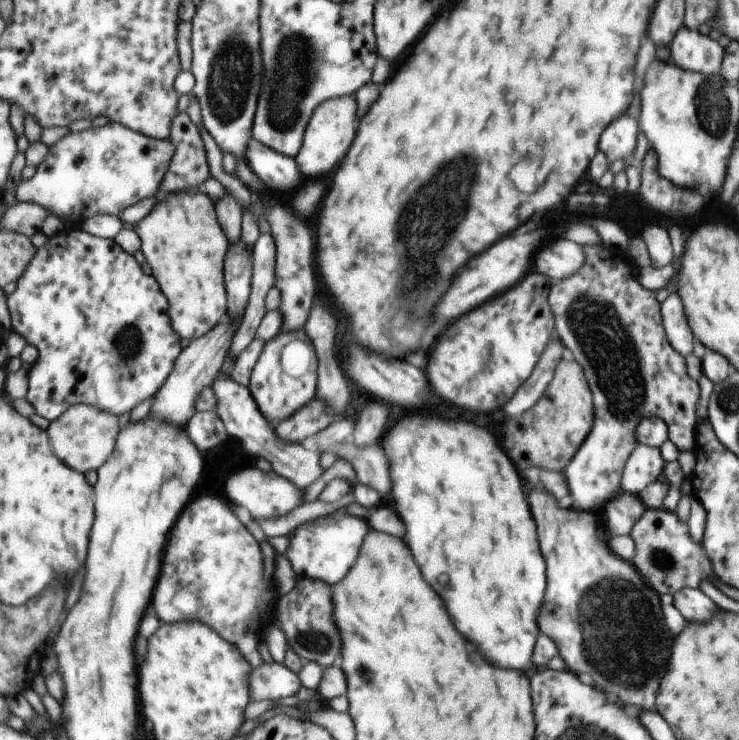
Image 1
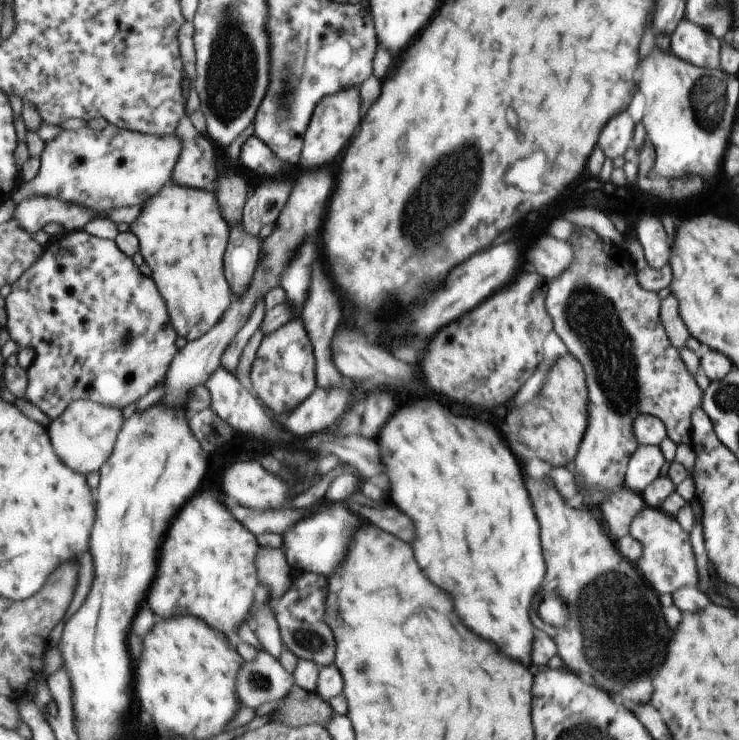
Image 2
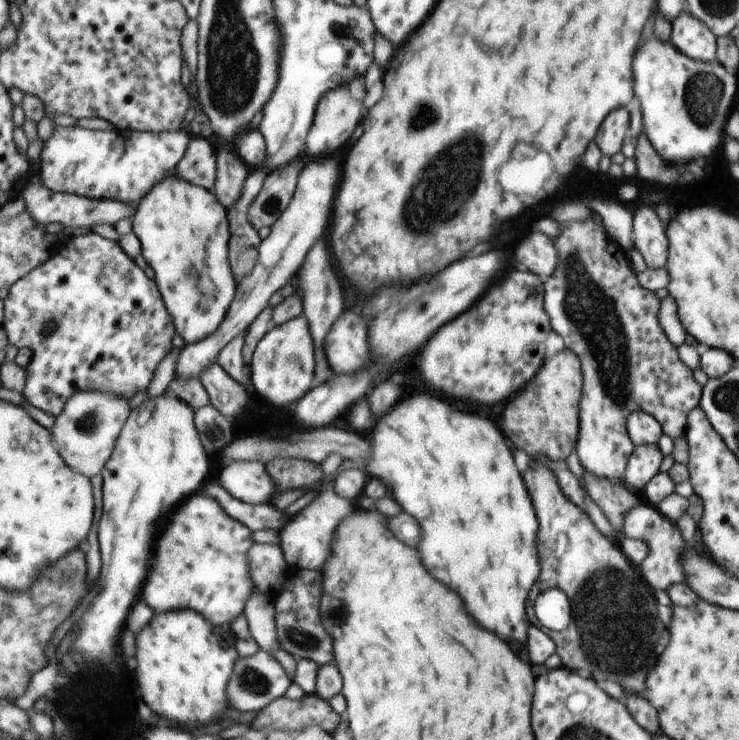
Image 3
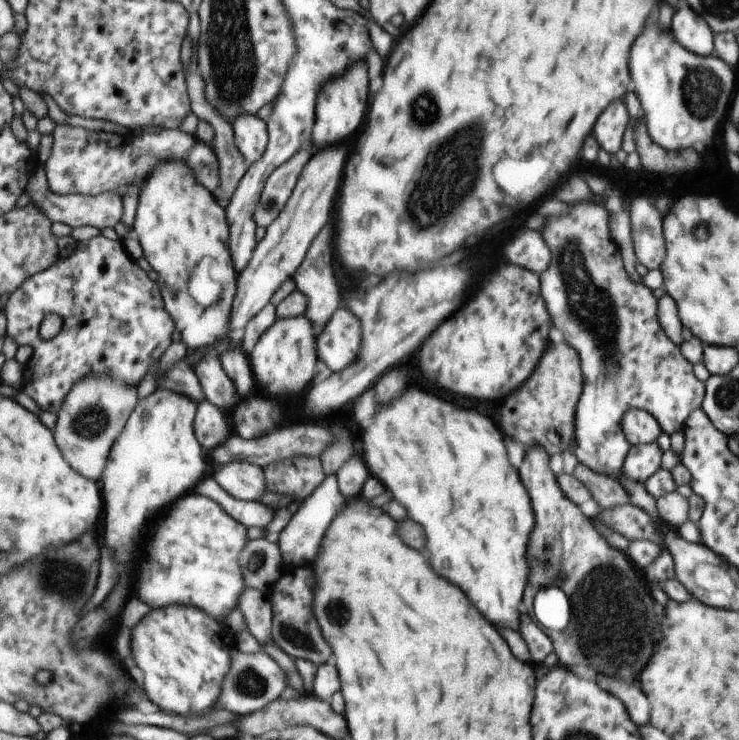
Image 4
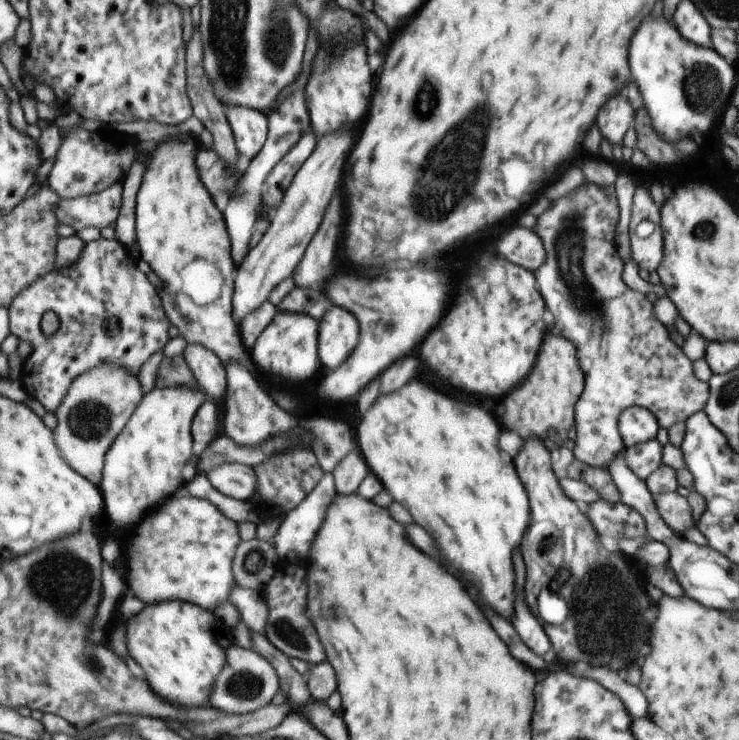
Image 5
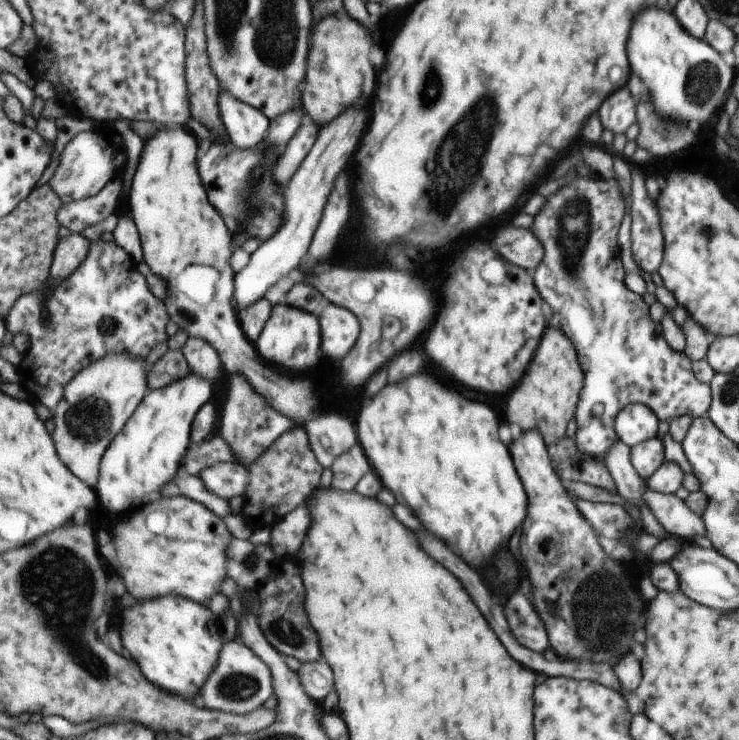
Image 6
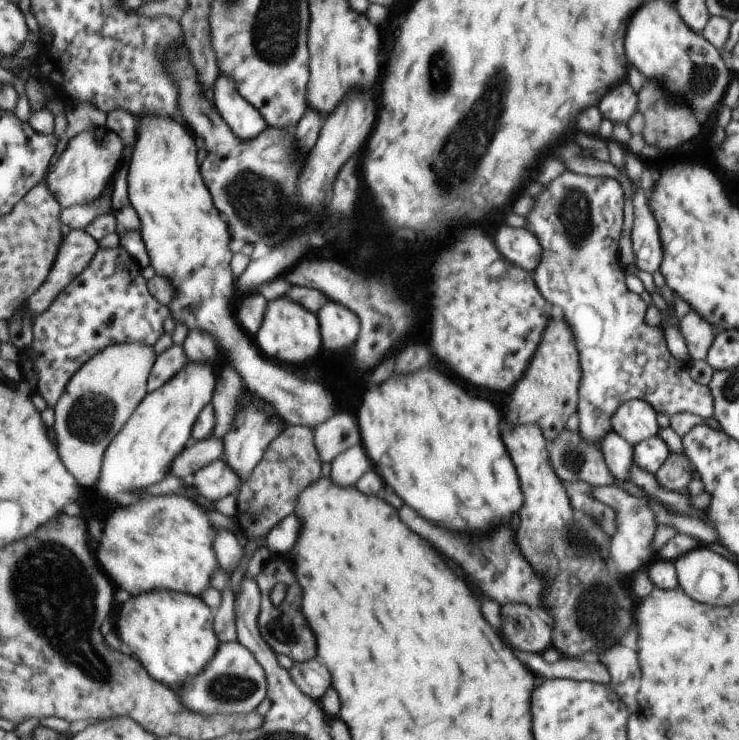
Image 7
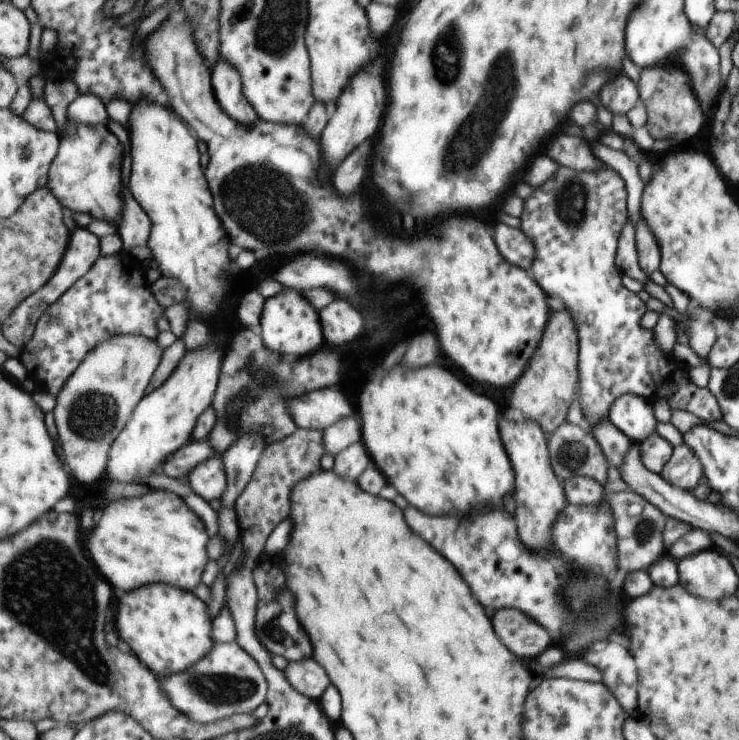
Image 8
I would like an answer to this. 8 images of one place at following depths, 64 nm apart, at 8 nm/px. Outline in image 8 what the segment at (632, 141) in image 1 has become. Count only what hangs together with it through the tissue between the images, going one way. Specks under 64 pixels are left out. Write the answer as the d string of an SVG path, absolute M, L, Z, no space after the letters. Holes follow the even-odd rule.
M620 74L618 78L606 82L600 98L601 104L611 111L613 116L628 114L639 100L639 89L636 82L632 82L625 74Z

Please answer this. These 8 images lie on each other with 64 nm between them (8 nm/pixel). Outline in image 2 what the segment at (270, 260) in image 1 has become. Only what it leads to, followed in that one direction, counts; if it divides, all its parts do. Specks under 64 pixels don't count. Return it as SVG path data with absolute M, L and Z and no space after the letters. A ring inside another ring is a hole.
M264 300L251 317L251 321L238 333L233 344L224 353L222 357L223 365L229 371L235 371L240 366L241 358L243 357L247 344L252 340L256 332L258 332L258 329L263 326L268 311L267 304Z

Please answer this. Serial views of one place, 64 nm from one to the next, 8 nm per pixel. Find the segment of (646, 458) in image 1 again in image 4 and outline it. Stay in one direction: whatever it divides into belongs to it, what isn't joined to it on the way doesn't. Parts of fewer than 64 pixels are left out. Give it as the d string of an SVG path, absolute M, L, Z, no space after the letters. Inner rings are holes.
M657 442L631 446L623 470L632 480L645 483L660 468L662 454Z

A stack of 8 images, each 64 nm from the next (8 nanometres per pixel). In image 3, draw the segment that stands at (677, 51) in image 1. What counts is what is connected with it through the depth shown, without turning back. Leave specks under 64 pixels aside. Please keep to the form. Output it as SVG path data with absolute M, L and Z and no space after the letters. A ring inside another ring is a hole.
M688 11L682 12L671 22L672 31L670 42L690 58L699 61L716 63L715 34Z

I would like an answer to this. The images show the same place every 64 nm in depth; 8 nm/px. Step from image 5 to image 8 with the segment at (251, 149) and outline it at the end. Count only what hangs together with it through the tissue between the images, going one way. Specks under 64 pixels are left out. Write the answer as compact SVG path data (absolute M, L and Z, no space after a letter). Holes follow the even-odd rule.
M221 58L216 64L213 72L214 90L222 104L222 108L232 116L232 121L244 124L254 124L260 122L262 118L254 109L247 96L244 94L244 82L242 74L232 68L230 62Z

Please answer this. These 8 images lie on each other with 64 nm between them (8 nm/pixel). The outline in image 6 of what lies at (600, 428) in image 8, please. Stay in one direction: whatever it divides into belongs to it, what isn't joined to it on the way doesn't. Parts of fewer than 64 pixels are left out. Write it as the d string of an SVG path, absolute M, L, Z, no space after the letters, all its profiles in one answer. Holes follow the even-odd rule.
M616 439L609 451L606 451L603 460L617 483L616 492L641 510L645 532L657 537L661 536L664 539L672 537L661 528L648 505L641 499L641 492L646 488L646 482L642 480L638 471L632 466L631 447L624 444L620 439Z

